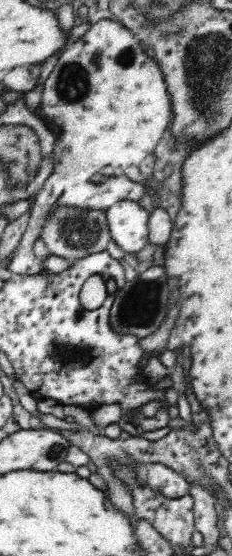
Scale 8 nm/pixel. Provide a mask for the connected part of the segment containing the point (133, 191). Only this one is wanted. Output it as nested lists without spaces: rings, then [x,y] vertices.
[[[126,175],[108,177],[106,182],[101,184],[93,184],[91,180],[77,183],[64,190],[60,198],[48,208],[46,218],[41,222],[40,228],[44,228],[47,220],[62,207],[76,209],[76,211],[104,211],[114,206],[116,202],[120,202],[120,199],[137,201],[149,189],[145,188],[144,182],[139,184],[132,182]]]

